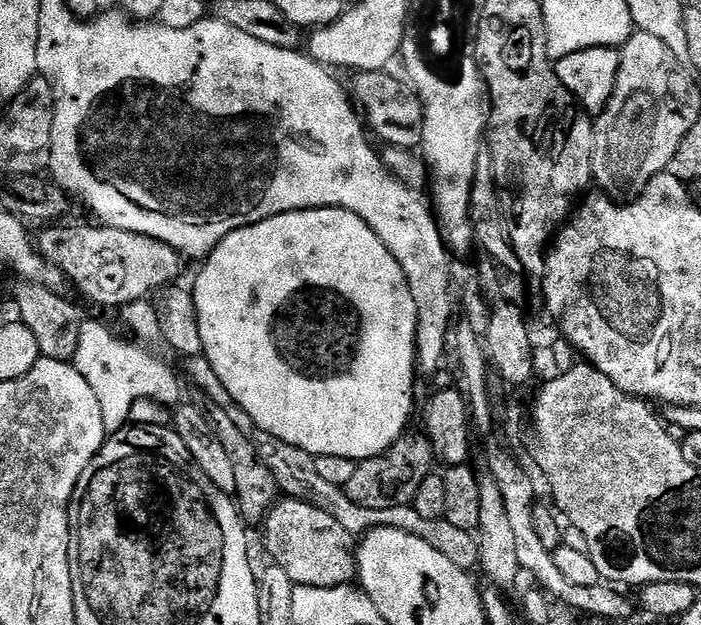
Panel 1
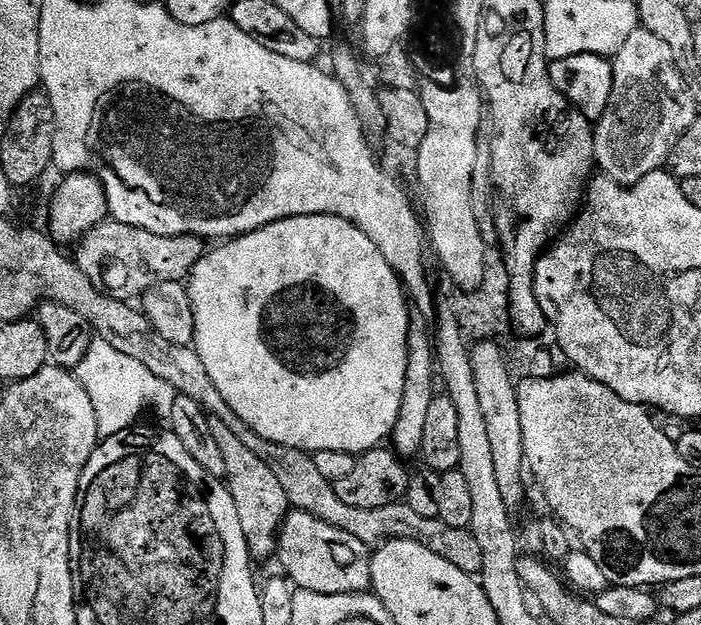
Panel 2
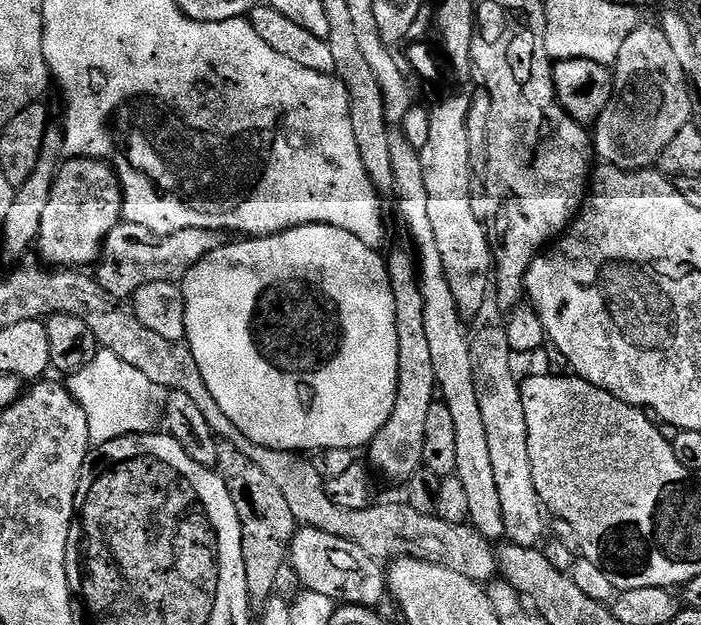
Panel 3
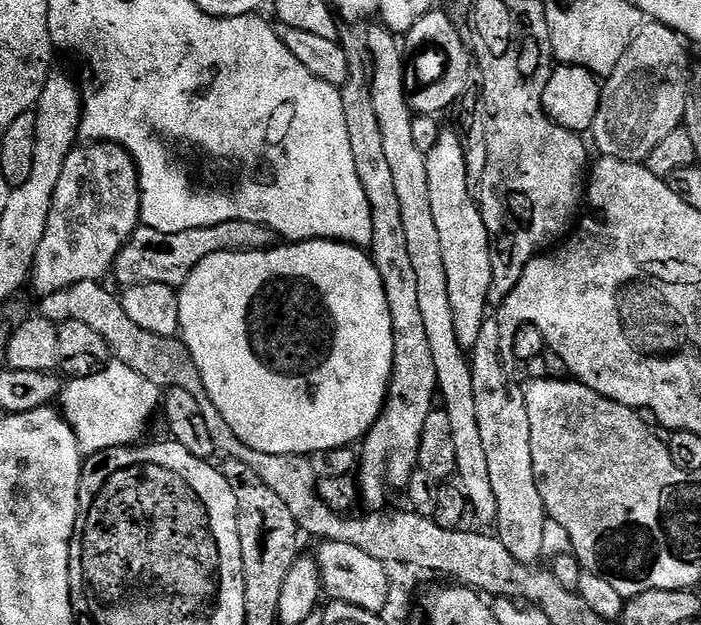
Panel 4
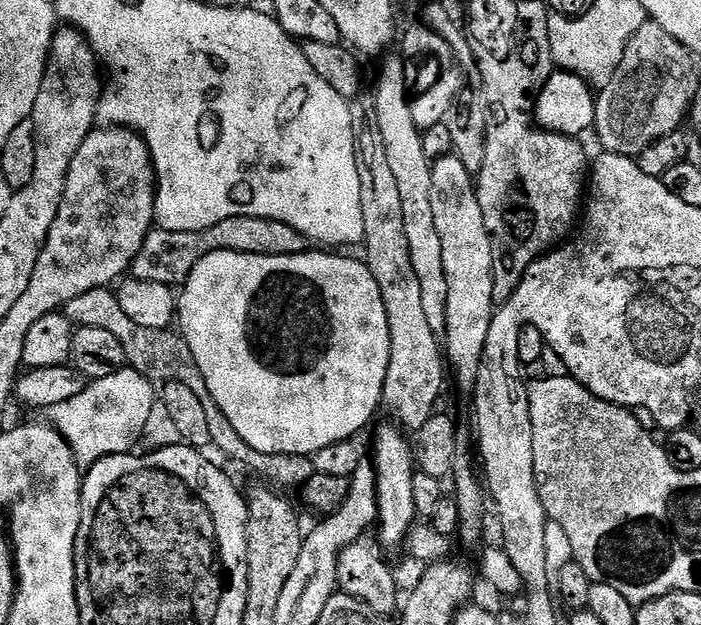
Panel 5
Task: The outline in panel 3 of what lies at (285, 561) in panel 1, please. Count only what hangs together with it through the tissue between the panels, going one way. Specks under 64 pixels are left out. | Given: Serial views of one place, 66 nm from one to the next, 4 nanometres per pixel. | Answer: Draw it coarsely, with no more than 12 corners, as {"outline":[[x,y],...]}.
{"outline":[[299,527],[289,561],[304,588],[375,609],[383,565],[354,542]]}

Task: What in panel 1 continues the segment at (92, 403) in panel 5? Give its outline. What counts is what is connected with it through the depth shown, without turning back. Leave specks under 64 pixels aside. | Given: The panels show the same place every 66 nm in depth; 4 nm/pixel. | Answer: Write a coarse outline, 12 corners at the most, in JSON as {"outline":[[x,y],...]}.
{"outline":[[104,324],[80,325],[74,367],[105,433],[139,399],[176,406],[180,380]]}

